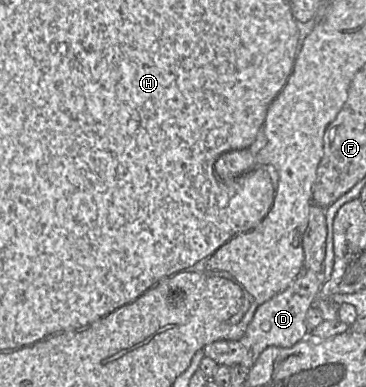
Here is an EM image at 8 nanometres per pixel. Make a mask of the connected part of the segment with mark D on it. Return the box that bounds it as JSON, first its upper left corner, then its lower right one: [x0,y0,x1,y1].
[203,270,325,368]

